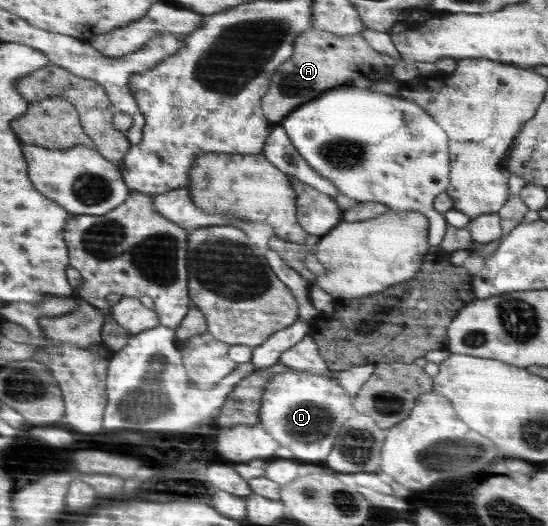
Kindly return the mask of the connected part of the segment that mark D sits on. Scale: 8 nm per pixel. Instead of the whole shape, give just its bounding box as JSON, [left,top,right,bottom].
[259,371,355,459]

